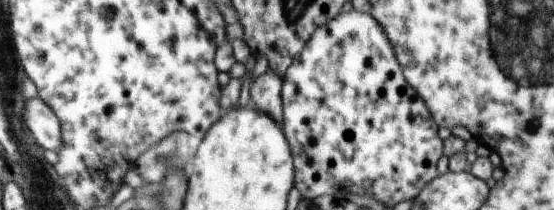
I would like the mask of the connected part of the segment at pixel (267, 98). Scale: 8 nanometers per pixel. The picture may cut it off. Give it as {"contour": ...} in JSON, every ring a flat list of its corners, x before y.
{"contour":[[266,70,264,75,254,79,251,83,250,95,256,109,266,113,272,121,277,121,278,125,283,125,283,111,281,101,281,85,283,80,270,71]]}

